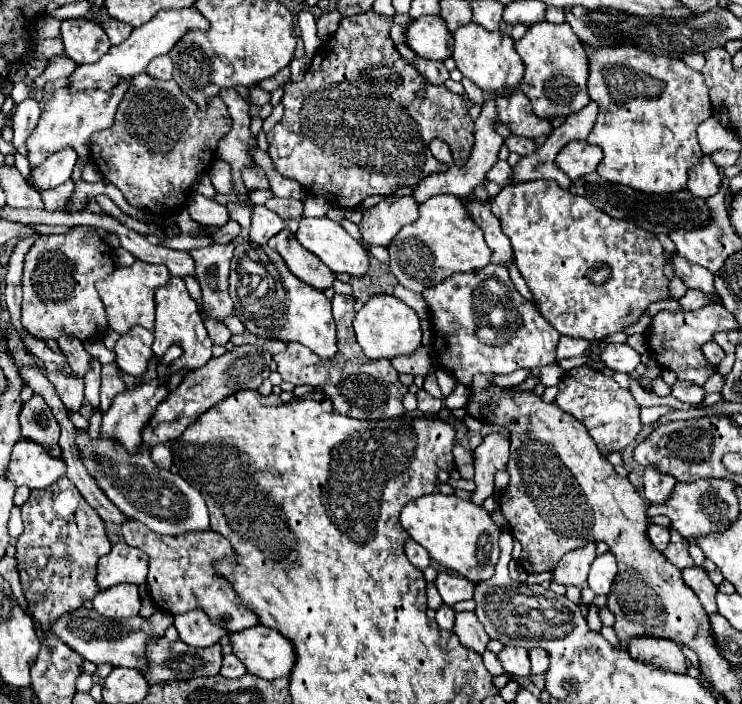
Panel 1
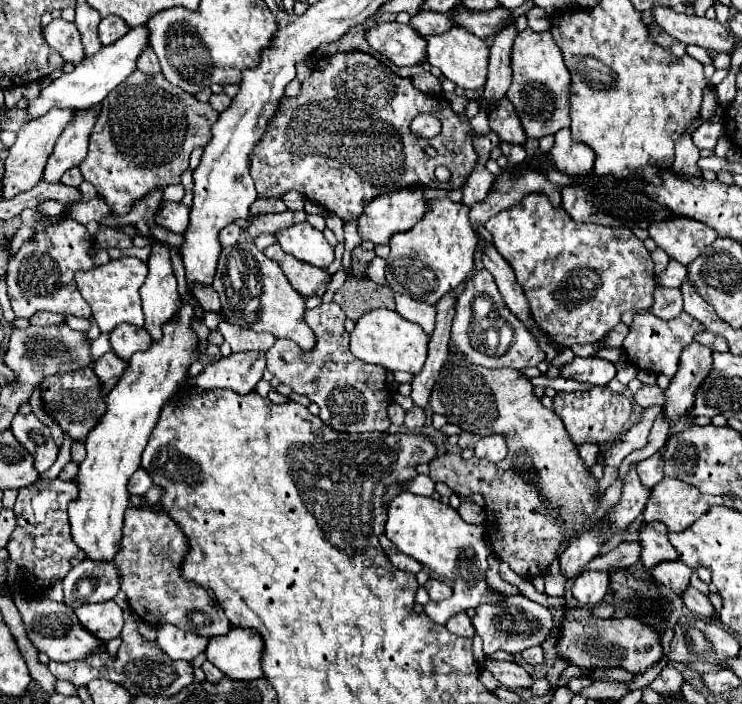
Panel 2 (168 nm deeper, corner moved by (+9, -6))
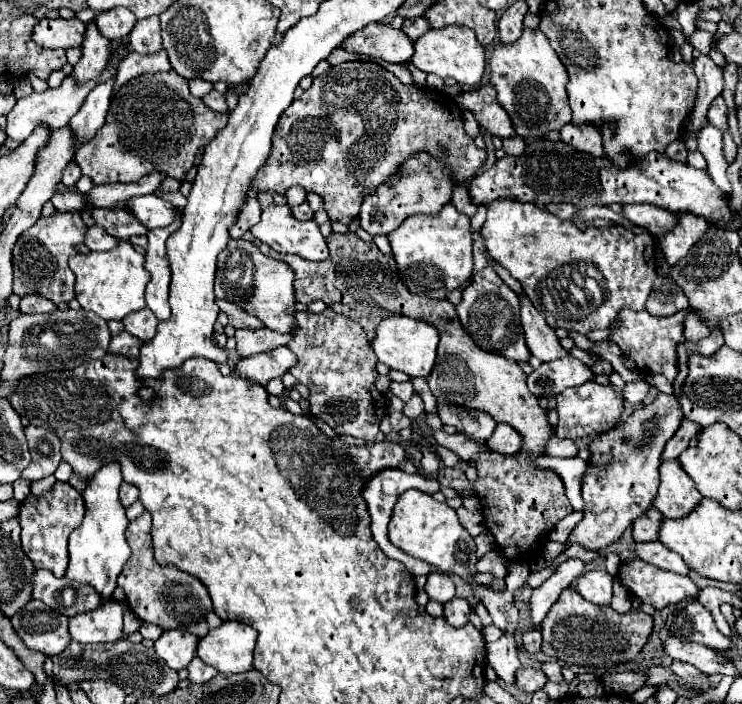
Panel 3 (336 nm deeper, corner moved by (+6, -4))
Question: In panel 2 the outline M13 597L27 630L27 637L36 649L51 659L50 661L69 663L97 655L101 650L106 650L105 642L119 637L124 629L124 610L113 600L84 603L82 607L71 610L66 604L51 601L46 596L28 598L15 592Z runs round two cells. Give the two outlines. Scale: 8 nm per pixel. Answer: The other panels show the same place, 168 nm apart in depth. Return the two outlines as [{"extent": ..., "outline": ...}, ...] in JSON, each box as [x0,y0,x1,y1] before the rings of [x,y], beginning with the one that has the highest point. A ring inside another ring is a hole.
[{"extent":[13,592,106,663],"outline":[[[18,592],[13,593],[13,601],[19,610],[22,622],[27,630],[27,637],[35,648],[43,652],[50,661],[69,663],[87,659],[87,656],[97,655],[106,650],[106,643],[96,638],[76,618],[75,610],[64,603],[51,601],[48,597],[28,598]]]},{"extent":[75,600,124,642],"outline":[[[113,600],[84,603],[75,614],[83,627],[104,642],[119,637],[124,629],[124,610]]]}]

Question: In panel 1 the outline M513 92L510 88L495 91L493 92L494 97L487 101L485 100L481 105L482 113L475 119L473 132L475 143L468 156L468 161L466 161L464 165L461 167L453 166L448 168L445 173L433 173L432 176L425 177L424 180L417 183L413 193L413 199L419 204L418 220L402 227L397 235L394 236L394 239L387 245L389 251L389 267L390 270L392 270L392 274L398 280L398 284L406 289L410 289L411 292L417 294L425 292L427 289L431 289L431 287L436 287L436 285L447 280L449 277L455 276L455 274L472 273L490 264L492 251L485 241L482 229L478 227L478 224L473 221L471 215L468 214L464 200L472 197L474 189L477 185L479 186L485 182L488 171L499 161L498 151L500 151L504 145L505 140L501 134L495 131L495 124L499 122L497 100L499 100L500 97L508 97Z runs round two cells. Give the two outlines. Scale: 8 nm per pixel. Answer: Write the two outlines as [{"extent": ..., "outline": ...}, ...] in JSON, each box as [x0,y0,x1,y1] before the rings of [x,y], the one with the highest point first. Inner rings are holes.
[{"extent":[413,89,514,204],"outline":[[[501,89],[501,91],[495,91],[494,97],[492,99],[485,100],[481,105],[482,113],[480,116],[475,119],[474,126],[474,139],[475,143],[472,146],[472,150],[470,155],[468,156],[468,161],[461,167],[453,166],[448,168],[445,173],[433,173],[432,176],[425,177],[424,180],[419,181],[413,193],[413,199],[418,202],[418,204],[422,204],[430,197],[434,197],[434,195],[442,195],[442,194],[451,194],[456,195],[459,199],[465,200],[470,199],[472,197],[472,192],[474,189],[479,186],[481,183],[483,184],[486,180],[486,175],[492,166],[496,165],[496,162],[499,161],[498,151],[500,151],[501,147],[504,145],[505,140],[495,131],[495,124],[499,122],[499,116],[497,111],[497,100],[500,97],[508,97],[514,91],[509,89]]]},{"extent":[387,194,492,293],"outline":[[[442,194],[419,204],[418,220],[402,227],[387,245],[389,267],[398,284],[422,293],[455,274],[472,273],[490,264],[492,251],[482,229],[468,214],[464,200]]]}]

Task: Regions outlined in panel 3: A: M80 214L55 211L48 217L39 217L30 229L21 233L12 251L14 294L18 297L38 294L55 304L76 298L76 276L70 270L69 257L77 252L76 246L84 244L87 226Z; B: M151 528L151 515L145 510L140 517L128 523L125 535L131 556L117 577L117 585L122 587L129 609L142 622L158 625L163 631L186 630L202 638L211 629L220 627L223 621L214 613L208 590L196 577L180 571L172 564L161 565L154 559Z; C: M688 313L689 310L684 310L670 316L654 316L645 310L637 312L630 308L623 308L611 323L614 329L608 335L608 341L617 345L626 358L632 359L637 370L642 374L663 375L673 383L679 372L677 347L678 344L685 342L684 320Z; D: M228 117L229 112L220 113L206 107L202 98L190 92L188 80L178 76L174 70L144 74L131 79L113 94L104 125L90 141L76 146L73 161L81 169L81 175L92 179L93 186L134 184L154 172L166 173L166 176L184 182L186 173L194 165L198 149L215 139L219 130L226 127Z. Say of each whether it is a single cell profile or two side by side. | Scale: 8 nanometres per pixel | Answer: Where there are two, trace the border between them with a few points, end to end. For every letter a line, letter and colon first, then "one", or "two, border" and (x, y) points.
A: one
B: one
C: one
D: one

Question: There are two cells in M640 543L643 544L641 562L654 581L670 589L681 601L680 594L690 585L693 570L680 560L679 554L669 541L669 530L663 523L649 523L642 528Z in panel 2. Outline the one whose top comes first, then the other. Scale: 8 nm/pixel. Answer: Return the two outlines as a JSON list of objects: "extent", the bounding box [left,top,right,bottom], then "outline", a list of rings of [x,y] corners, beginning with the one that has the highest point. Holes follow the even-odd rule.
[{"extent":[640,523,680,571],"outline":[[[649,523],[642,528],[640,543],[643,544],[641,562],[648,571],[659,563],[680,559],[676,549],[669,541],[669,530],[663,523]]]},{"extent":[649,559,693,601],"outline":[[[676,559],[675,561],[659,563],[659,565],[649,572],[654,581],[659,581],[659,583],[665,585],[681,601],[680,594],[685,592],[690,585],[689,582],[693,570],[680,559]]]}]

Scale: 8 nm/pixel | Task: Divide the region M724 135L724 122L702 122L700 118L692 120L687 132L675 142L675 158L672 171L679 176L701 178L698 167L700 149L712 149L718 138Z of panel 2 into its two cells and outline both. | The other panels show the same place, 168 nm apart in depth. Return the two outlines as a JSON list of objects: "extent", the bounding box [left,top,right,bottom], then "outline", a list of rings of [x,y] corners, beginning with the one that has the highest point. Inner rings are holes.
[{"extent":[672,118,702,178],"outline":[[[697,118],[692,120],[690,127],[687,127],[687,132],[680,136],[675,142],[675,158],[672,163],[672,171],[679,176],[691,176],[701,178],[701,169],[698,167],[700,159],[700,149],[693,143],[692,134],[702,124],[702,120]]]},{"extent":[692,122,724,149],"outline":[[[702,122],[701,126],[692,134],[692,141],[698,149],[712,149],[718,138],[724,135],[724,122]]]}]

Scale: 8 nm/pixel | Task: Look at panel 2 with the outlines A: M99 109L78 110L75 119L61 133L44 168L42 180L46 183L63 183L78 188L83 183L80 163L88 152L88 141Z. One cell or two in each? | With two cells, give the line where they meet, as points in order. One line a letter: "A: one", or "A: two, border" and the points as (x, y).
A: two, border (78, 166), (72, 166), (68, 169), (60, 177), (60, 182)

